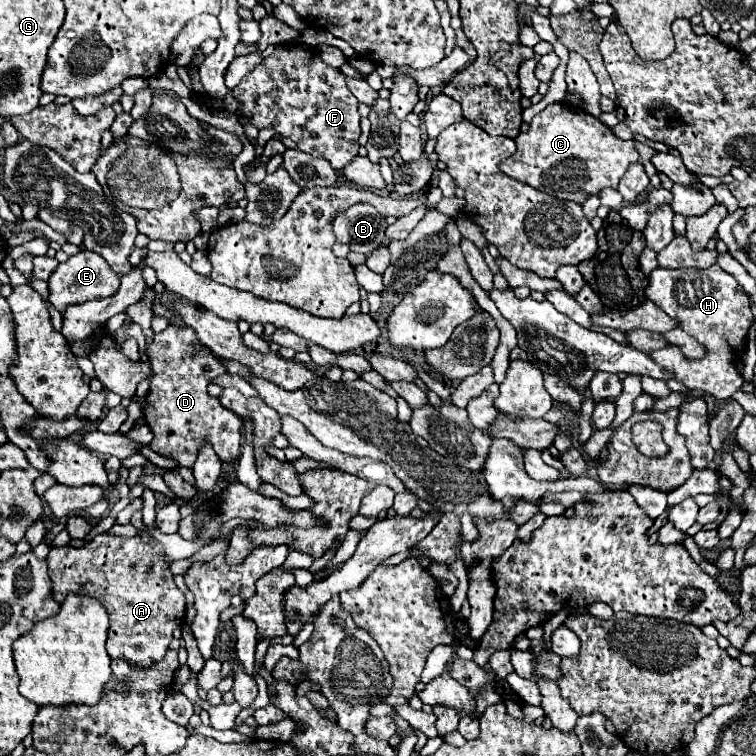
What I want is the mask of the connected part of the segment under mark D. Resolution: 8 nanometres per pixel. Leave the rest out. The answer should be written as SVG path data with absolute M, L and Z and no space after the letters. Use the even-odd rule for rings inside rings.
M168 327L166 331L154 335L152 343L146 347L146 355L154 371L154 377L150 381L150 391L142 405L144 421L154 433L154 441L150 443L150 447L160 455L178 461L182 467L192 467L202 439L208 437L216 455L222 461L234 461L240 457L242 421L238 415L232 415L232 411L220 407L216 397L210 397L206 393L210 379L225 374L226 368L206 347L202 347L204 351L200 355L182 353L180 363L176 361L176 365L172 367L172 349L180 347L182 333L194 333L194 331L190 327L184 329Z

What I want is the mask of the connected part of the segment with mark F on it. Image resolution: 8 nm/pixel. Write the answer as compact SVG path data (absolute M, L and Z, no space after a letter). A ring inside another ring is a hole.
M292 43L278 45L232 93L252 125L276 129L278 135L292 139L300 151L328 159L336 171L344 169L358 155L358 101L348 91L344 75L322 63L316 49L302 49Z

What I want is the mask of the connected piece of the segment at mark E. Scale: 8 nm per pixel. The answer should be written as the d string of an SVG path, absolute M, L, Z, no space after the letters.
M84 249L78 255L70 257L66 263L60 263L52 271L52 275L48 279L48 301L54 305L56 311L64 313L66 307L70 307L70 305L110 297L118 291L118 287L120 287L120 277L108 267L108 263L104 263L104 257Z

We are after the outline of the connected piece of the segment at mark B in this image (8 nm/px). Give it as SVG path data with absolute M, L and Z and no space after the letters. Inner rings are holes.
M356 203L350 209L346 209L344 213L340 213L334 219L334 235L338 239L338 243L344 243L350 247L350 251L356 253L364 253L370 255L374 249L378 249L384 241L384 231L386 231L386 219L368 203Z

